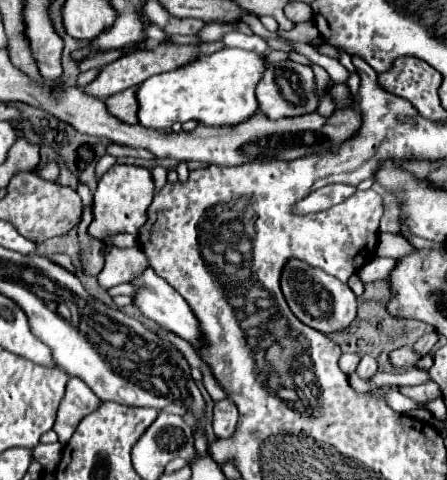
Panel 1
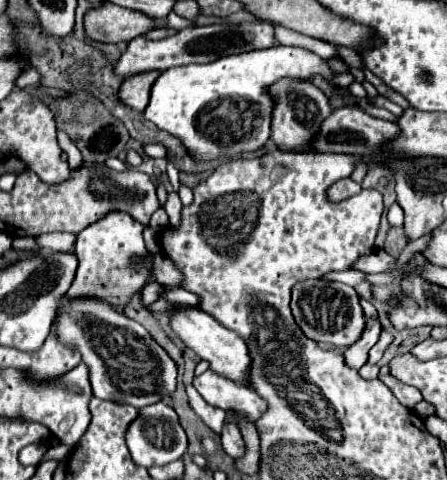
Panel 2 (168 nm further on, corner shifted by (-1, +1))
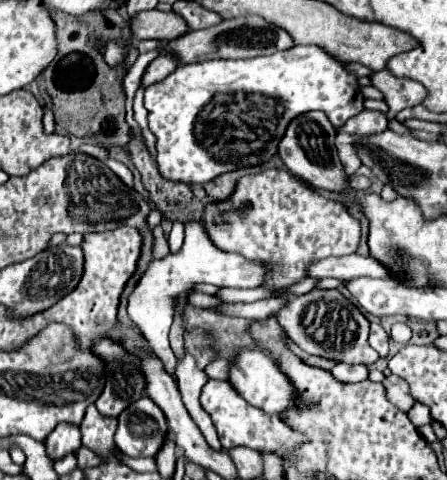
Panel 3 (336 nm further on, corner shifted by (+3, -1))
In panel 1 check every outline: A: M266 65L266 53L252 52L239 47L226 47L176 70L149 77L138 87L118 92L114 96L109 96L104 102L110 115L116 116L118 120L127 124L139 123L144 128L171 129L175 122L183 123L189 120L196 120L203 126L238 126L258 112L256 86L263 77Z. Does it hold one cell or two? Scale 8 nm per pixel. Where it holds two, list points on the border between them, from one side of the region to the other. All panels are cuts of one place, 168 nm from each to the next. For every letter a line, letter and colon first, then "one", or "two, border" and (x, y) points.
A: two, border (138, 87), (135, 93), (138, 104), (138, 122)

